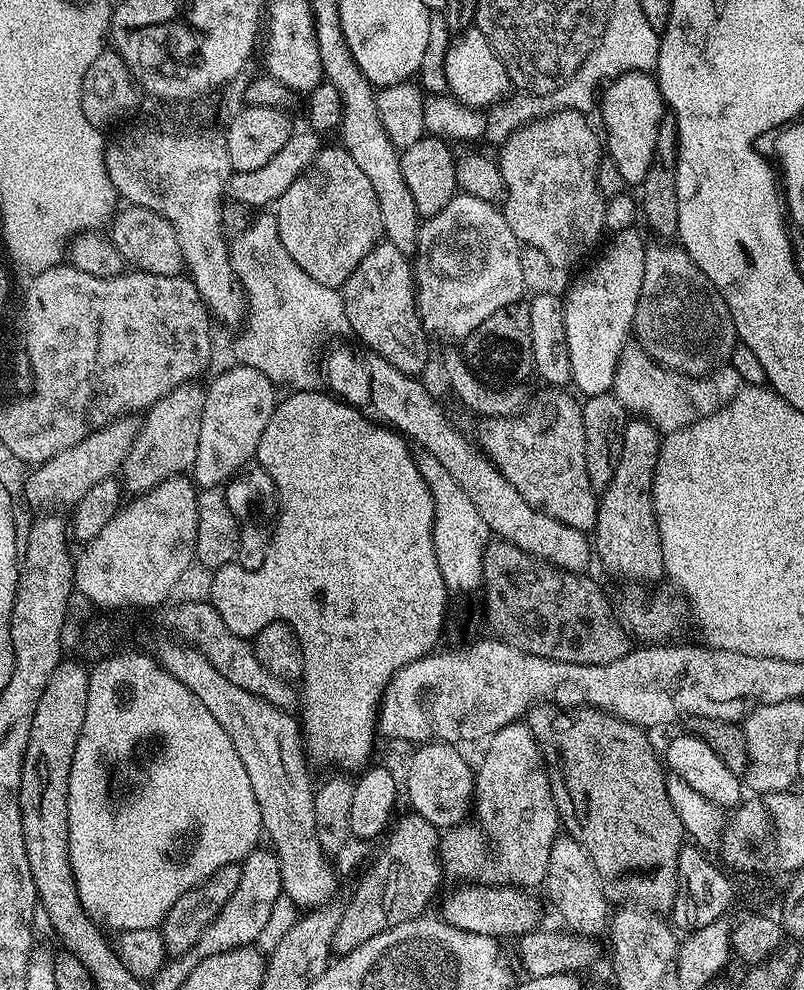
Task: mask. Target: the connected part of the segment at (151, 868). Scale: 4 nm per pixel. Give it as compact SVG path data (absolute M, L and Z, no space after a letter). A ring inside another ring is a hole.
M93 667L88 678L88 701L86 702L86 722L82 726L82 734L78 738L78 746L74 750L74 762L70 766L70 794L68 795L68 849L70 850L70 866L74 874L74 882L78 890L80 904L97 925L105 929L113 928L113 933L133 932L147 928L160 928L164 923L166 914L186 890L198 886L214 870L222 870L227 864L240 864L261 843L264 823L262 814L258 810L258 802L254 798L254 789L250 787L250 778L246 774L246 766L242 766L242 758L238 758L238 750L234 750L234 742L218 722L214 721L214 714L194 698L188 696L136 696L136 684L120 684L110 682L108 676L104 678L104 670ZM98 752L108 754L110 766L106 768L104 786L100 780L94 780L94 756ZM80 776L88 780L86 790L80 790ZM106 798L116 798L118 808L102 812L106 818L98 818L102 802Z

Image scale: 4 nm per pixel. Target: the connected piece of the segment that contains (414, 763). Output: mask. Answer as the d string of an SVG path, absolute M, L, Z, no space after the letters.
M429 742L421 744L415 749L416 752L408 760L408 773L402 776L402 788L408 791L408 804L413 813L426 822L430 822L437 830L447 830L457 827L469 815L470 801L478 788L478 781L474 775L473 765L468 765L466 757L460 753L461 749L455 744L442 744L439 742Z

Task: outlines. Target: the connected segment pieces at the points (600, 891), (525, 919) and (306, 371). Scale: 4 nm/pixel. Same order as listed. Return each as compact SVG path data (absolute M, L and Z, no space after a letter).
M561 834L556 837L550 850L550 866L543 882L548 888L548 900L564 919L563 927L578 936L599 937L599 932L609 927L610 901L604 897L604 887L596 878L596 871L584 847L573 836Z
M465 883L450 893L444 901L441 899L439 919L455 928L461 928L474 934L486 934L497 938L513 936L519 938L541 927L540 904L532 897L531 891L515 886L493 886L490 884Z
M268 210L253 215L246 230L231 237L230 259L246 297L246 323L239 329L235 359L254 370L262 370L277 385L289 384L289 389L298 392L319 389L322 384L320 343L324 336L340 336L349 331L343 295L337 289L322 286L322 282L314 282L286 254L286 246L278 238L276 217Z

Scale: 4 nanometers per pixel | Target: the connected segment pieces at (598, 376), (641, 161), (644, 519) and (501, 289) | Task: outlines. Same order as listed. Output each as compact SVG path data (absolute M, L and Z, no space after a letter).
M630 227L625 232L615 233L604 253L577 280L575 277L571 281L563 297L571 387L584 398L611 392L616 364L634 332L646 247L646 240L636 231L635 227Z
M628 72L620 75L603 89L601 110L607 155L614 158L625 185L638 186L652 164L659 122L666 113L660 87L649 73Z
M629 419L622 434L622 454L618 454L614 478L610 478L610 486L599 493L596 505L595 559L604 563L606 571L636 586L652 586L665 579L662 538L658 534L652 501L652 479L661 439L661 433L649 420Z
M458 194L452 203L442 206L442 210L438 210L438 214L427 217L421 223L420 237L414 253L414 279L416 281L416 308L420 312L420 320L424 323L425 332L432 334L436 331L440 336L448 335L450 339L456 340L452 342L462 342L471 332L478 330L478 326L482 326L482 322L486 322L486 318L490 318L490 314L494 314L494 310L502 310L502 306L517 303L523 297L520 295L525 295L526 289L522 282L522 258L520 257L522 243L515 236L515 227L510 220L508 224L507 219L509 220L509 217L496 204L485 204L484 200L477 196Z

